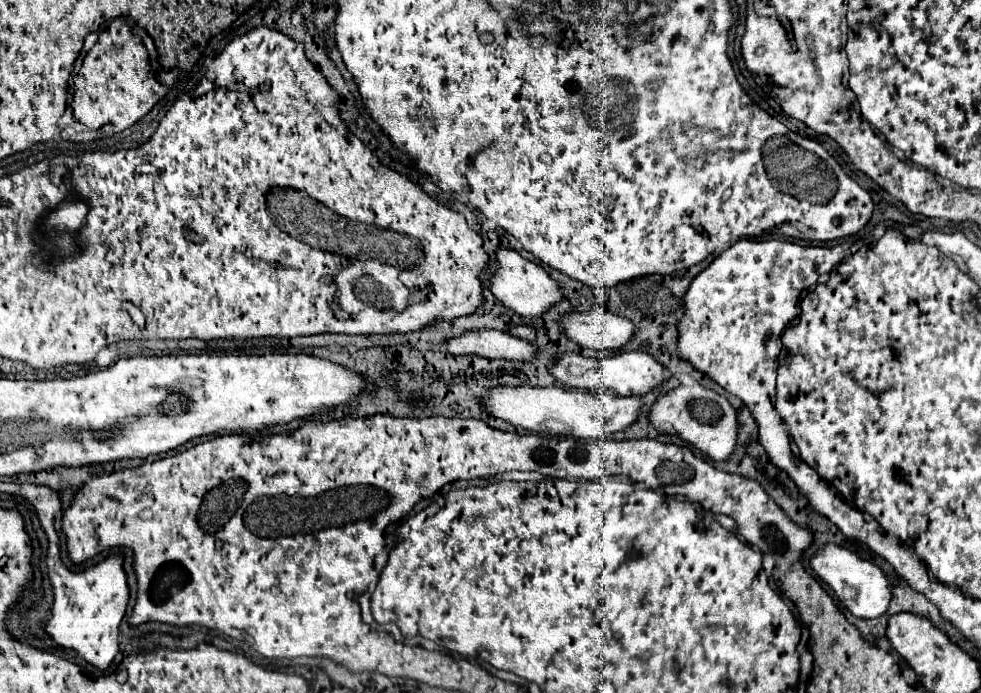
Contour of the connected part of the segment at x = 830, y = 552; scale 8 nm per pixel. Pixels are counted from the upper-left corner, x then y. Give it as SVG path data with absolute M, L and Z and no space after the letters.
M828 544L824 546L824 550L820 550L812 562L810 562L812 570L836 592L836 596L840 598L840 602L858 618L878 618L882 614L886 614L890 600L892 600L892 586L888 582L888 576L880 570L880 566L876 566L870 560L862 560L858 554L836 546L836 544Z

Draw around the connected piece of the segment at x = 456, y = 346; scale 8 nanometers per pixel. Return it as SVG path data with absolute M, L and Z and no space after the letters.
M484 330L484 332L466 332L458 338L446 340L446 348L452 354L474 354L484 358L502 358L502 360L532 360L538 354L538 346L514 338L506 332Z

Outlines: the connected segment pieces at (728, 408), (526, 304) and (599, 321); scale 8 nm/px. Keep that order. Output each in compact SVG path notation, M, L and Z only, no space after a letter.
M702 384L678 386L666 396L658 398L654 408L650 410L650 422L662 434L678 434L682 440L686 440L712 460L728 460L734 454L740 430L738 412L728 402L728 398L710 388L704 388Z
M502 248L496 252L496 260L498 260L498 270L492 276L492 294L514 312L522 316L542 316L552 306L564 300L562 286L542 266L522 258L516 250Z
M572 312L560 318L564 334L580 346L594 350L616 350L634 338L634 322L610 312Z

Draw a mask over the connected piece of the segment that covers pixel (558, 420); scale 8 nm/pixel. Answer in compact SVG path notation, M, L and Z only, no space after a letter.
M558 386L550 388L490 388L490 394L484 398L488 414L500 420L506 420L514 426L522 426L532 432L550 434L550 436L572 436L572 438L606 438L626 426L634 424L642 410L640 396L618 396L612 392L590 392L590 390L564 390Z

